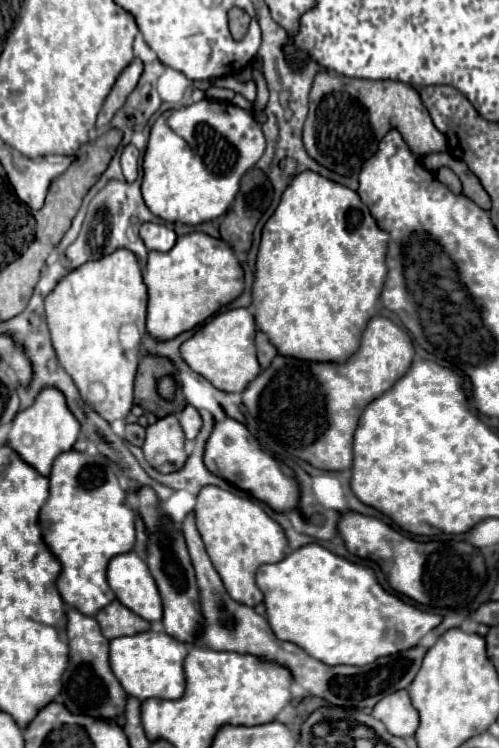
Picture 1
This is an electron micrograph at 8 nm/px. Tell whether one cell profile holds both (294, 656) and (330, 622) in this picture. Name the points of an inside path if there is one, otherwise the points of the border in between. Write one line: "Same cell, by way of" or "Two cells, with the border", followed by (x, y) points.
Two cells, with the border (276, 636), (283, 641), (295, 643), (301, 649), (306, 650), (308, 654), (311, 654), (311, 657), (318, 658), (319, 661), (327, 664)

